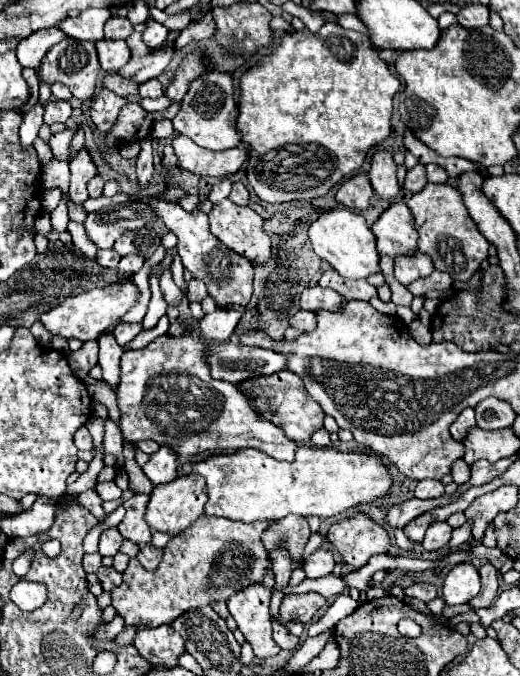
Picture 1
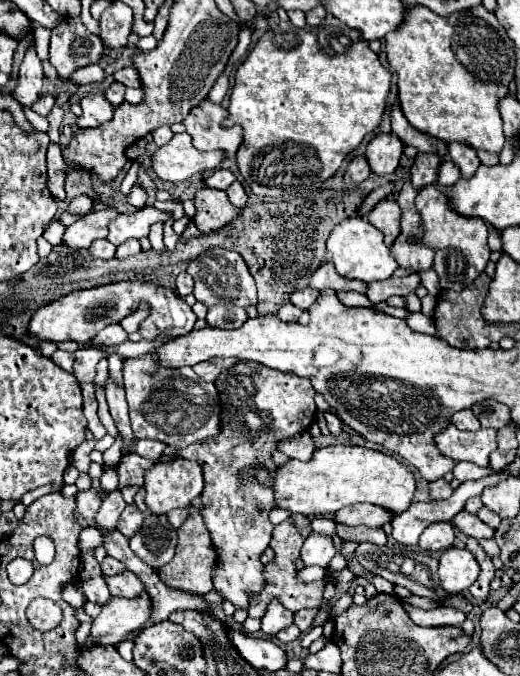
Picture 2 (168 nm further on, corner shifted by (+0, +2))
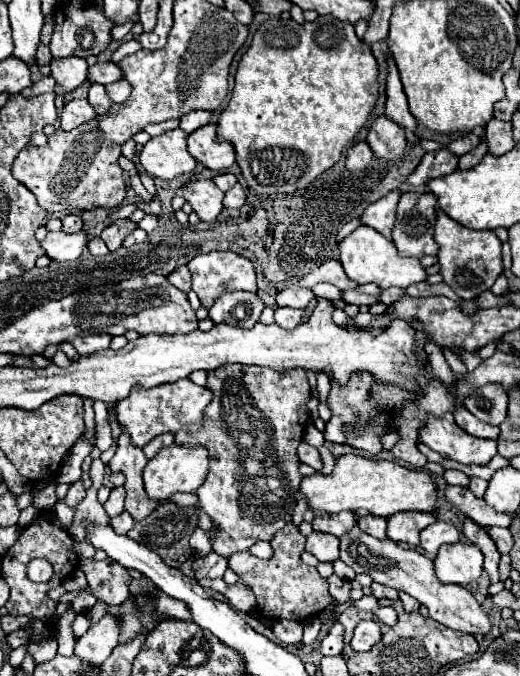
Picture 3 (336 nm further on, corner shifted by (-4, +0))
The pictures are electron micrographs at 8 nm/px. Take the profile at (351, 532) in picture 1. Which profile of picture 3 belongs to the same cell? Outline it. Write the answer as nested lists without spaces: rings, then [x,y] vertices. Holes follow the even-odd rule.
[[[366,515],[358,521],[358,525],[370,533],[376,539],[386,539],[386,517],[376,517],[376,515]]]

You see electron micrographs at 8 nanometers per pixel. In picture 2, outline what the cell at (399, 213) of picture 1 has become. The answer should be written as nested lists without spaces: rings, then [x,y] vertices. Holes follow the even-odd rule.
[[[380,201],[368,213],[368,221],[384,233],[386,247],[390,247],[400,233],[400,217],[402,217],[402,211],[396,201]]]

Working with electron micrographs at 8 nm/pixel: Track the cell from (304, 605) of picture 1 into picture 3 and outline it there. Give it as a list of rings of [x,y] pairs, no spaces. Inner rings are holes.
[[[290,523],[286,525],[286,529],[280,529],[270,541],[273,555],[266,563],[248,551],[234,553],[230,557],[230,567],[238,573],[240,583],[254,591],[258,599],[258,611],[264,619],[304,621],[334,603],[328,593],[328,581],[320,577],[315,567],[302,563],[301,554],[305,550],[305,543],[306,537],[298,533],[298,527],[294,523]]]

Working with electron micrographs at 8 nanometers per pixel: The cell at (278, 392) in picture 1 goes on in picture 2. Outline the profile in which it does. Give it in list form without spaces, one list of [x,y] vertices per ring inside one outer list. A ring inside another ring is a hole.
[[[240,361],[232,369],[224,371],[216,379],[216,387],[222,395],[222,435],[218,439],[206,439],[178,451],[180,457],[194,461],[204,471],[204,519],[206,527],[218,543],[222,555],[222,567],[214,575],[214,589],[222,599],[234,603],[236,609],[248,609],[250,599],[260,595],[266,585],[264,565],[260,555],[270,543],[274,525],[268,521],[268,513],[274,507],[274,493],[260,483],[242,483],[242,467],[254,467],[258,463],[276,467],[270,459],[270,451],[276,449],[280,439],[308,431],[316,421],[314,387],[310,379],[302,379],[294,373],[274,371],[260,363]]]

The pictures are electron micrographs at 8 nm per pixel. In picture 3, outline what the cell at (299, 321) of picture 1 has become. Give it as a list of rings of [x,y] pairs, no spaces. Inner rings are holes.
[[[278,307],[274,311],[276,315],[276,323],[284,329],[294,329],[298,327],[300,323],[304,323],[304,317],[306,317],[306,309],[290,309],[290,307]]]

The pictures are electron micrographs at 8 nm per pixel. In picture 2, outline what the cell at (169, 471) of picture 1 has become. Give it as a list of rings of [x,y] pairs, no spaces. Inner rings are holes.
[[[130,453],[120,459],[118,463],[118,473],[120,473],[120,489],[128,485],[138,485],[142,487],[144,483],[144,473],[152,467],[154,463],[150,459],[144,459],[136,453]]]

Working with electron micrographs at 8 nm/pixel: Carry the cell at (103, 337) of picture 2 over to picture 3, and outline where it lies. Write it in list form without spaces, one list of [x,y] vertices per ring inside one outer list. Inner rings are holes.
[[[86,335],[86,337],[74,337],[68,343],[74,345],[78,355],[86,355],[98,349],[108,349],[110,347],[110,335]]]

